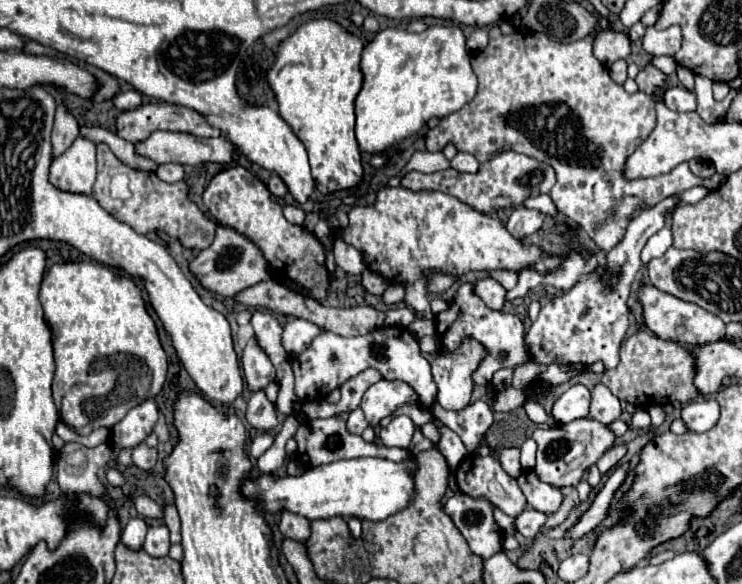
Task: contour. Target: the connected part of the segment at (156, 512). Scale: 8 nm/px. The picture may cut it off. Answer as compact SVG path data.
M148 494L136 496L134 506L136 506L138 514L142 514L144 518L162 518L162 506L158 502L154 502Z

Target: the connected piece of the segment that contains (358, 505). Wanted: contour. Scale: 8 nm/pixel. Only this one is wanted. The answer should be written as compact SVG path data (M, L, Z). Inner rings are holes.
M410 454L402 462L382 458L354 458L324 464L322 468L308 468L302 476L260 476L256 480L246 478L242 494L254 498L258 508L268 512L280 512L282 508L300 514L308 520L332 518L332 516L354 516L360 520L384 520L404 510L414 496L414 474L418 462Z

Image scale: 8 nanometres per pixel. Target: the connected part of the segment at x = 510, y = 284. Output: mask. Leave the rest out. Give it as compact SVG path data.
M492 270L490 276L494 280L498 280L506 290L512 290L516 286L516 282L518 282L518 274L516 272L508 272L508 270Z

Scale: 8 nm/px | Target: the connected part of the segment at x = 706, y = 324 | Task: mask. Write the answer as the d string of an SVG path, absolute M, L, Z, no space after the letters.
M640 286L638 292L638 300L644 308L644 322L646 326L662 340L672 340L678 342L682 346L694 346L694 344L704 344L710 340L722 340L724 338L724 322L714 316L712 312L692 304L692 302L684 302L676 296L670 296L654 286Z

